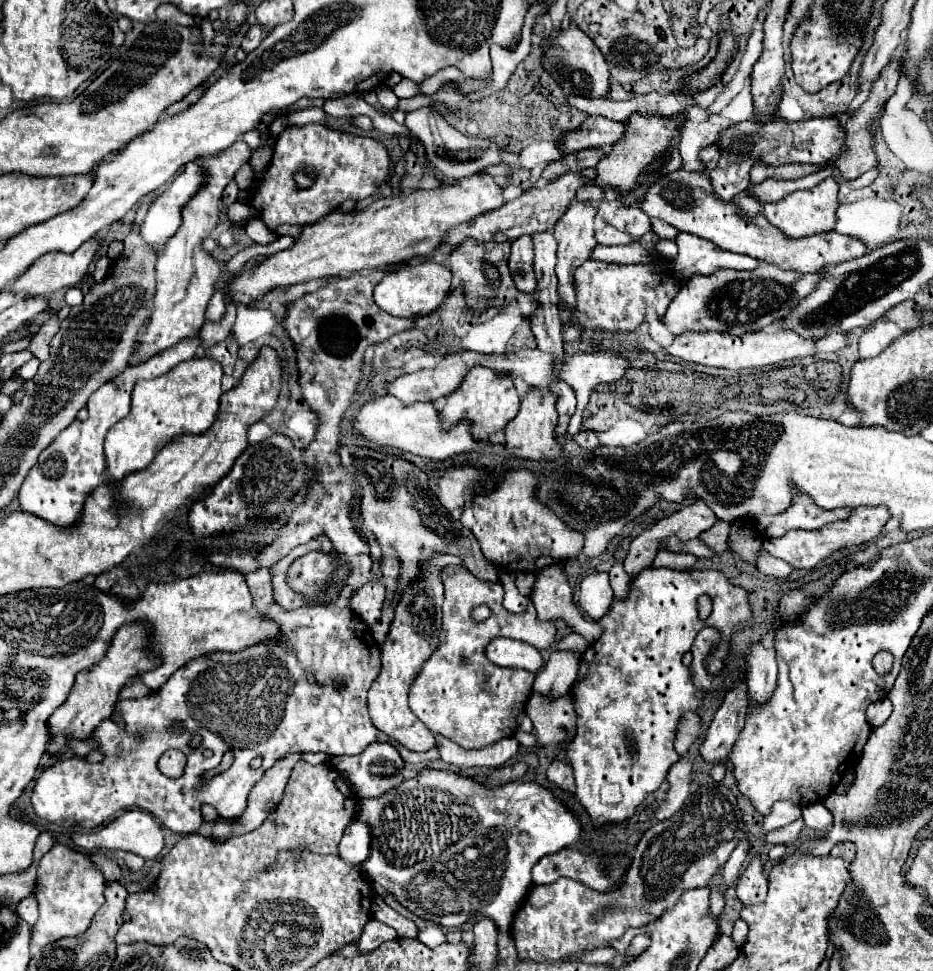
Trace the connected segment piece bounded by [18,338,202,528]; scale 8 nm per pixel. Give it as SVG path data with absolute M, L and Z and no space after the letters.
M190 338L182 340L174 348L160 352L152 356L148 362L140 366L128 366L120 376L114 380L106 382L102 388L98 388L90 398L88 398L88 420L78 422L74 420L66 430L62 430L50 446L40 454L38 462L34 468L28 472L22 488L20 488L20 506L24 512L30 512L34 516L40 516L42 520L66 528L72 524L80 522L82 506L86 502L86 496L90 496L100 482L104 482L104 470L106 470L106 458L104 458L104 438L106 432L122 418L128 416L130 412L130 396L132 388L138 378L156 378L172 370L176 364L194 358L196 354L200 356L200 340Z

